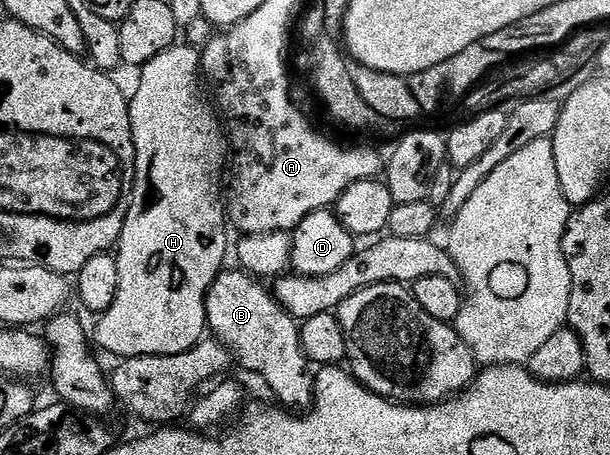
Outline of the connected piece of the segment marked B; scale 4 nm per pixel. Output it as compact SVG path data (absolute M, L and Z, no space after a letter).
M224 270L206 294L206 323L231 354L270 387L277 403L286 410L306 410L314 402L312 365L300 342L300 324L280 306L273 291L261 279L241 270Z

